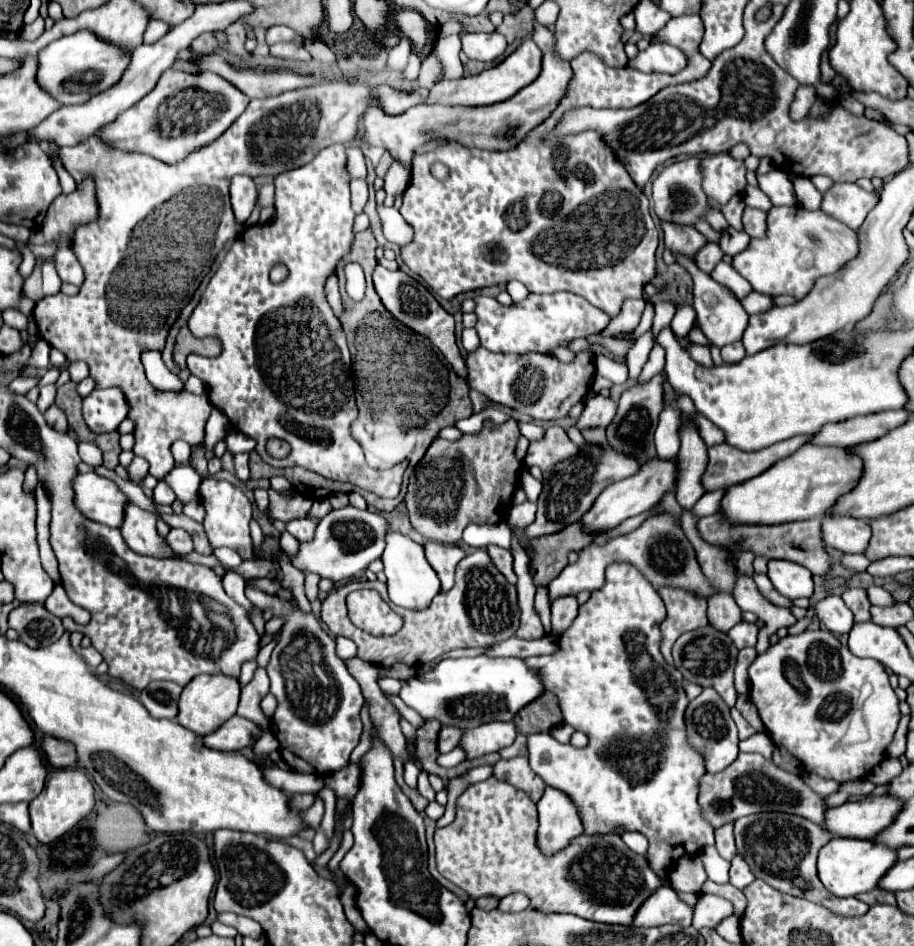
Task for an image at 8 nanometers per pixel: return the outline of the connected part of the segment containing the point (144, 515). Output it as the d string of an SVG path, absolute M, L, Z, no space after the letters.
M132 502L126 504L126 520L122 520L120 532L126 544L138 554L176 558L176 554L166 546L166 540L156 532L156 514L142 510Z

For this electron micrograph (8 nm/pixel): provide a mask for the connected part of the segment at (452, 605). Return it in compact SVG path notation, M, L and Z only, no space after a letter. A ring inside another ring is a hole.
M478 548L470 552L464 560L458 562L456 568L456 582L454 588L448 592L438 592L434 596L430 608L424 610L408 610L398 608L388 597L387 584L380 580L354 580L344 584L342 588L332 590L322 600L320 620L330 628L334 636L346 636L358 646L358 658L374 664L374 666L392 666L392 664L408 664L418 666L432 662L434 658L454 650L454 648L488 648L502 640L508 640L514 636L520 624L520 608L516 600L516 588L498 572L498 568L492 564L488 552L484 548ZM358 588L376 588L382 598L390 605L394 612L398 612L404 618L404 626L394 636L372 636L360 628L356 628L346 610L346 596L352 590Z

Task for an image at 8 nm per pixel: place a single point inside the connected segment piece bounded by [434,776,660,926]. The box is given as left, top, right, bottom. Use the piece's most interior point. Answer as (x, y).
(490, 849)

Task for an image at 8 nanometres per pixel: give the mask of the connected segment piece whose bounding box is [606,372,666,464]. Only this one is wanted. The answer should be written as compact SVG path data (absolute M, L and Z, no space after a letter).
M664 372L654 376L648 384L634 384L630 390L626 390L620 396L618 402L618 412L612 424L606 428L608 444L620 452L632 454L640 464L646 464L648 460L656 458L656 448L654 448L654 428L658 424L658 414L662 410L662 384L666 376Z

